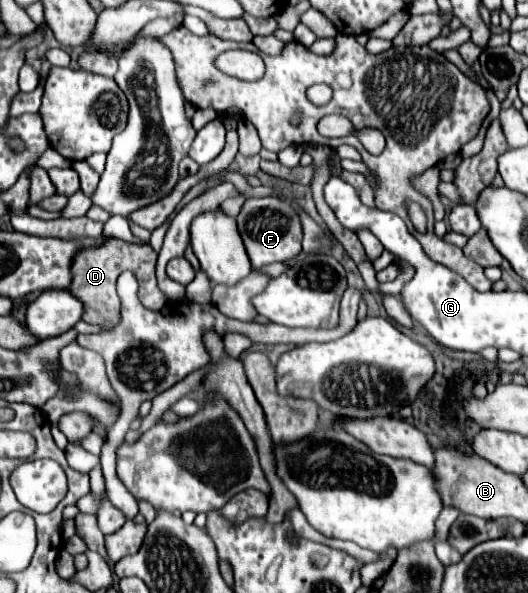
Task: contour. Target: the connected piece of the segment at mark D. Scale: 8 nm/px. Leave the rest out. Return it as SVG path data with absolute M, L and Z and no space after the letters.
M110 238L100 248L88 248L88 252L80 252L80 254L82 256L76 258L76 264L72 264L74 282L72 288L68 290L76 292L76 296L80 296L80 300L88 304L88 312L84 312L84 322L100 326L102 332L108 332L120 324L120 298L116 294L116 278L124 270L132 270L136 274L140 290L143 290L145 305L150 306L152 303L152 308L158 311L168 302L168 298L164 298L164 292L156 284L156 274L154 274L156 252L152 250L152 246L138 246L138 244L128 244L124 240Z

